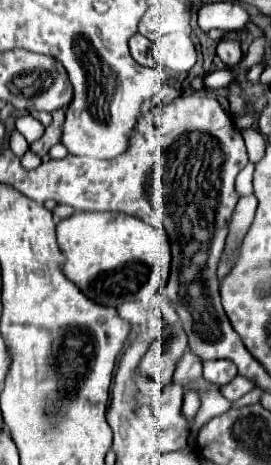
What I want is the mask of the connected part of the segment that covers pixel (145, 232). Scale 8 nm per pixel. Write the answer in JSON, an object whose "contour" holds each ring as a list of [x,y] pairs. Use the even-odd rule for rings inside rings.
{"contour":[[[74,212],[56,226],[58,244],[66,254],[64,274],[98,304],[120,306],[130,300],[150,302],[168,282],[170,242],[164,228],[144,224],[124,212]]]}

